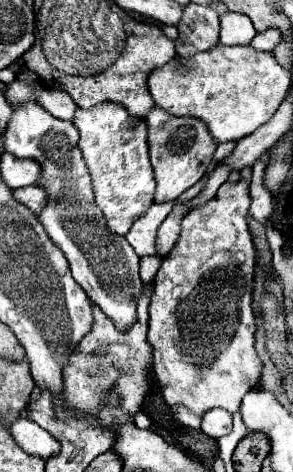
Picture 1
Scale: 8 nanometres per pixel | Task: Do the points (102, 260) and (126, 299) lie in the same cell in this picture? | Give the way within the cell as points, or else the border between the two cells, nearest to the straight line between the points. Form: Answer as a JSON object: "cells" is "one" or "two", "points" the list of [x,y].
{"cells":"one","points":[[108,282]]}

